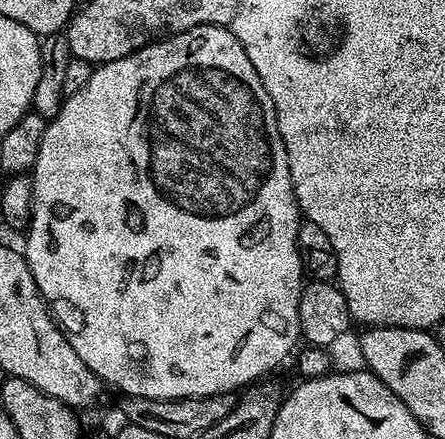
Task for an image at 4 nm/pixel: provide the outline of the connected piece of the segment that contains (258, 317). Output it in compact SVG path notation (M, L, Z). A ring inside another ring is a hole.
M197 25L183 33L173 33L170 37L152 41L149 45L132 51L132 55L124 55L124 59L116 59L112 63L97 66L88 79L88 83L84 83L84 87L80 87L80 91L69 94L63 100L58 114L49 118L44 131L44 139L40 139L36 163L32 170L32 180L34 182L34 204L29 225L38 225L38 274L34 276L36 287L42 298L46 300L50 316L62 328L68 343L72 343L72 351L76 351L76 355L80 355L80 359L84 359L86 366L107 386L115 385L120 391L119 394L144 399L180 399L181 397L238 393L261 382L265 378L262 377L265 373L272 372L290 352L292 352L291 354L295 352L294 344L299 344L300 341L298 332L300 295L304 284L300 251L298 250L300 210L292 187L288 155L284 151L284 143L280 139L272 99L268 95L268 91L264 91L264 83L260 79L260 75L256 75L256 67L252 67L252 59L248 59L248 51L244 51L240 39L236 39L233 28L224 25Z

